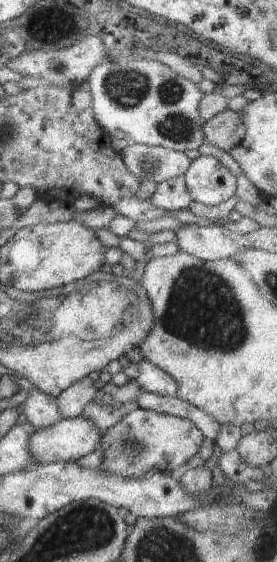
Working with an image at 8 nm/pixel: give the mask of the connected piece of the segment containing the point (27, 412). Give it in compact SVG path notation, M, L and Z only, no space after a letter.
M27 389L27 398L25 402L22 402L20 412L27 418L27 423L30 423L35 428L49 428L53 426L55 422L61 420L61 412L57 408L57 398L53 396L47 396L39 390Z

